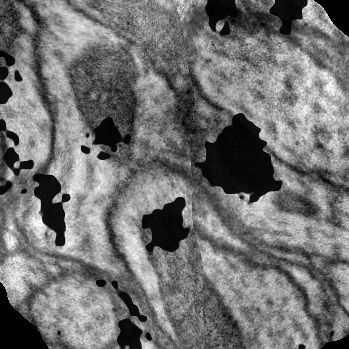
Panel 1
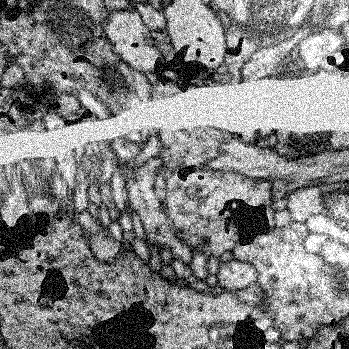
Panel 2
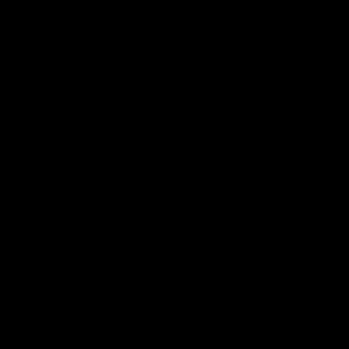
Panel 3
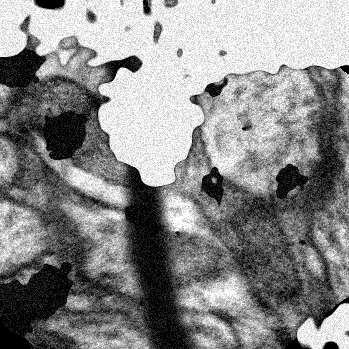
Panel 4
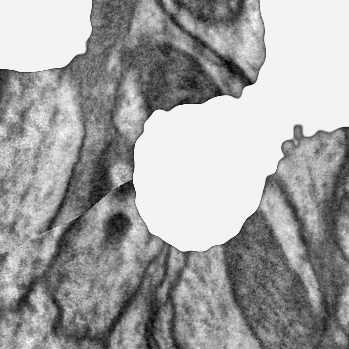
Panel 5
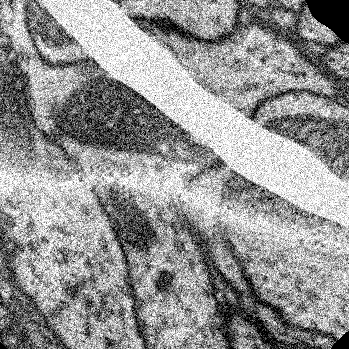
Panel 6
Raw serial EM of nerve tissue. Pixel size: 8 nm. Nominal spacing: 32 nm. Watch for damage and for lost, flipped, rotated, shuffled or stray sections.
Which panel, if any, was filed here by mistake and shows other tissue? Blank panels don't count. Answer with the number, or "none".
2

